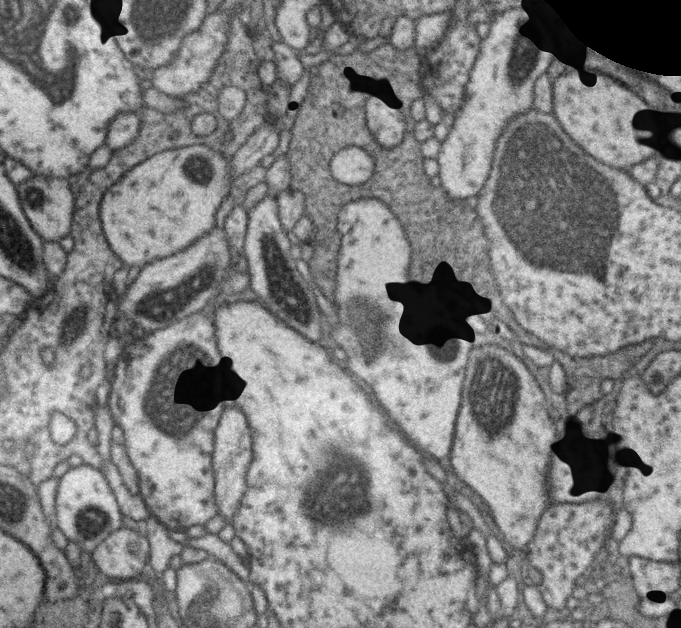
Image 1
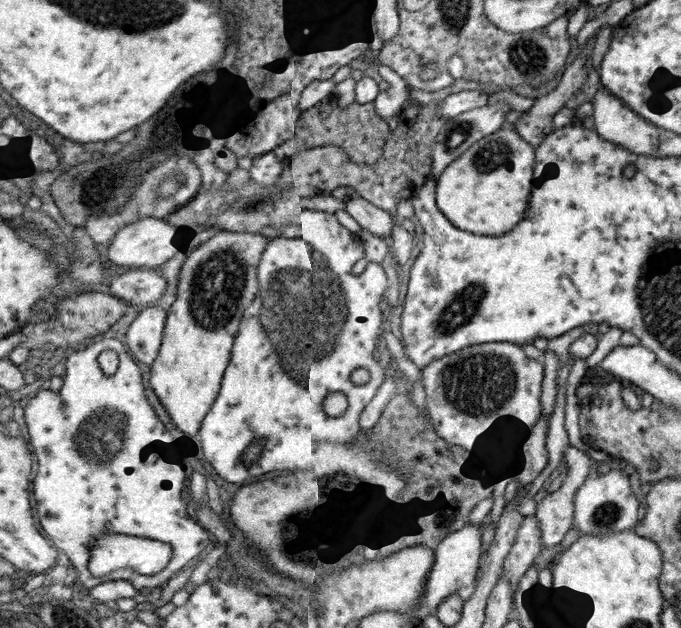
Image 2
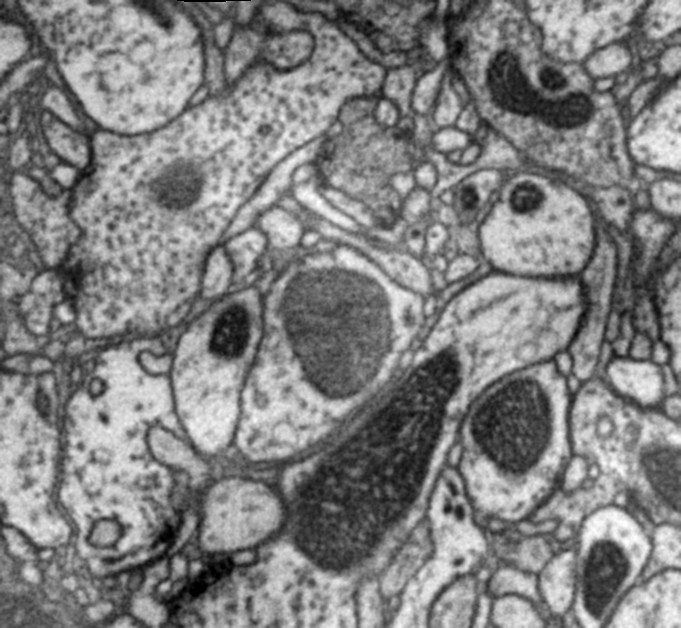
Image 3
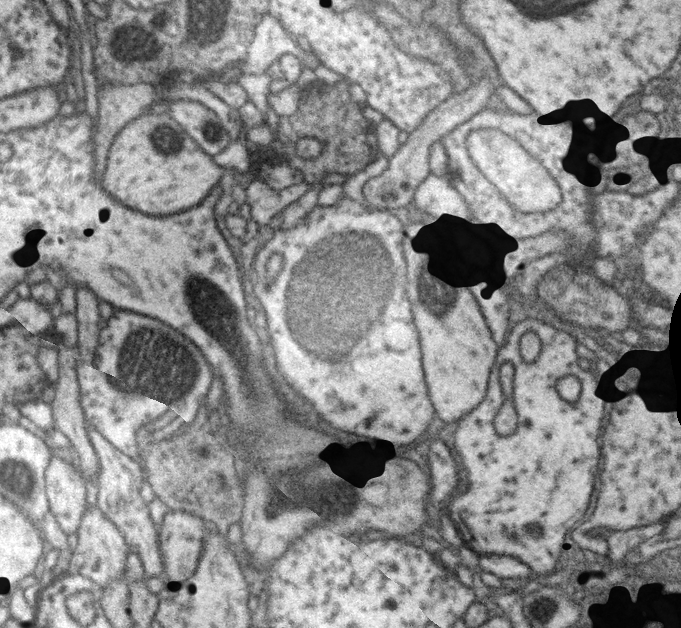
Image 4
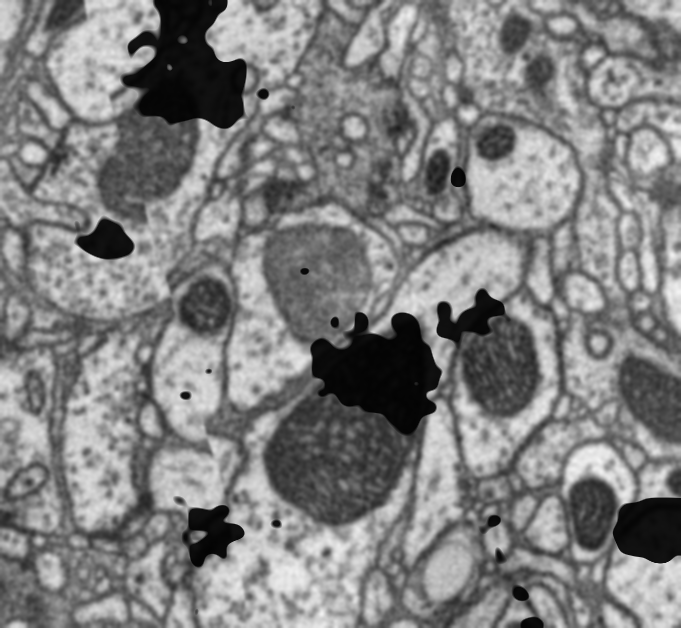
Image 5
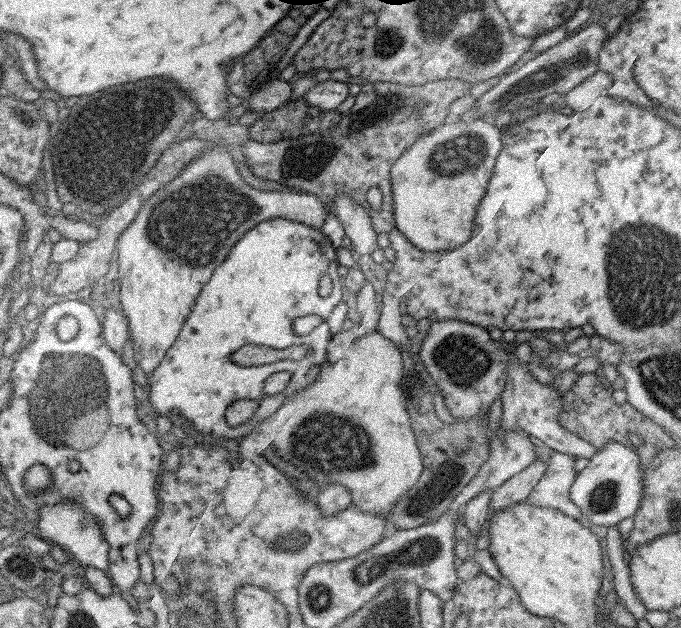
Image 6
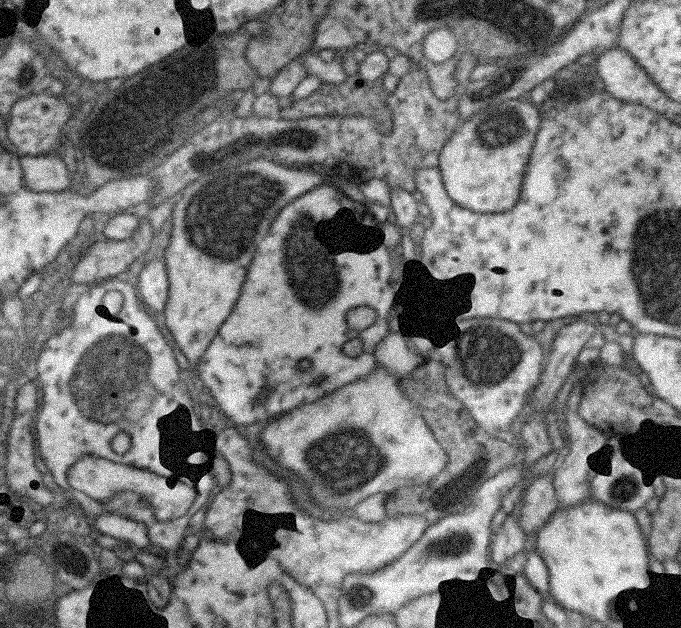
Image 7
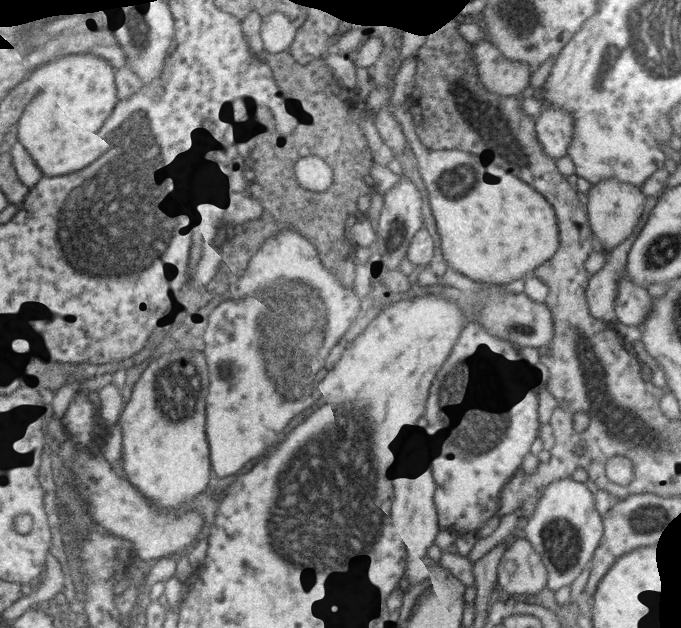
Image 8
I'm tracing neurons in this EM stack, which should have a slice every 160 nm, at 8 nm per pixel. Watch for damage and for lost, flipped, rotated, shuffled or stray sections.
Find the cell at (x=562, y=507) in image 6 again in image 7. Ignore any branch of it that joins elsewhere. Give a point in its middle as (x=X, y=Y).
(x=570, y=484)

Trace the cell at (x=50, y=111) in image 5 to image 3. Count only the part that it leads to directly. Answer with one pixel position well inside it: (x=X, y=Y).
(x=56, y=101)

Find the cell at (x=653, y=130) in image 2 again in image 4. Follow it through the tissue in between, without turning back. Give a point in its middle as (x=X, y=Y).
(x=31, y=110)

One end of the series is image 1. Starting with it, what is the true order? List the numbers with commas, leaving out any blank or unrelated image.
1, 8, 5, 3, 4, 2, 7, 6

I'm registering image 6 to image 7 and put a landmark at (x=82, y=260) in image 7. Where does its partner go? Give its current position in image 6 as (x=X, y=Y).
(x=39, y=278)

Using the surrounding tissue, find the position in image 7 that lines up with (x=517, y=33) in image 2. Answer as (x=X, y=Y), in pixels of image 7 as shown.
(x=529, y=11)

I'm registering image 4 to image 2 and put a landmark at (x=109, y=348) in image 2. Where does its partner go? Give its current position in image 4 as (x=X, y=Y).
(x=534, y=321)

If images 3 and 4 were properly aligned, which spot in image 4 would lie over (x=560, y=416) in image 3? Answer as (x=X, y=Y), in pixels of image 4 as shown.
(x=104, y=358)

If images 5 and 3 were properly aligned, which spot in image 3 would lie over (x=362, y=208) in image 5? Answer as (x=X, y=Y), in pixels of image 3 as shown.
(x=388, y=262)

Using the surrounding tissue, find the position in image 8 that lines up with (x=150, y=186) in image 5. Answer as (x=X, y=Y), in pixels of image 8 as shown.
(x=125, y=250)

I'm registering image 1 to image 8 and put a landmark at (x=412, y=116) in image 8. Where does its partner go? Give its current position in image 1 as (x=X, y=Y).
(x=252, y=101)

